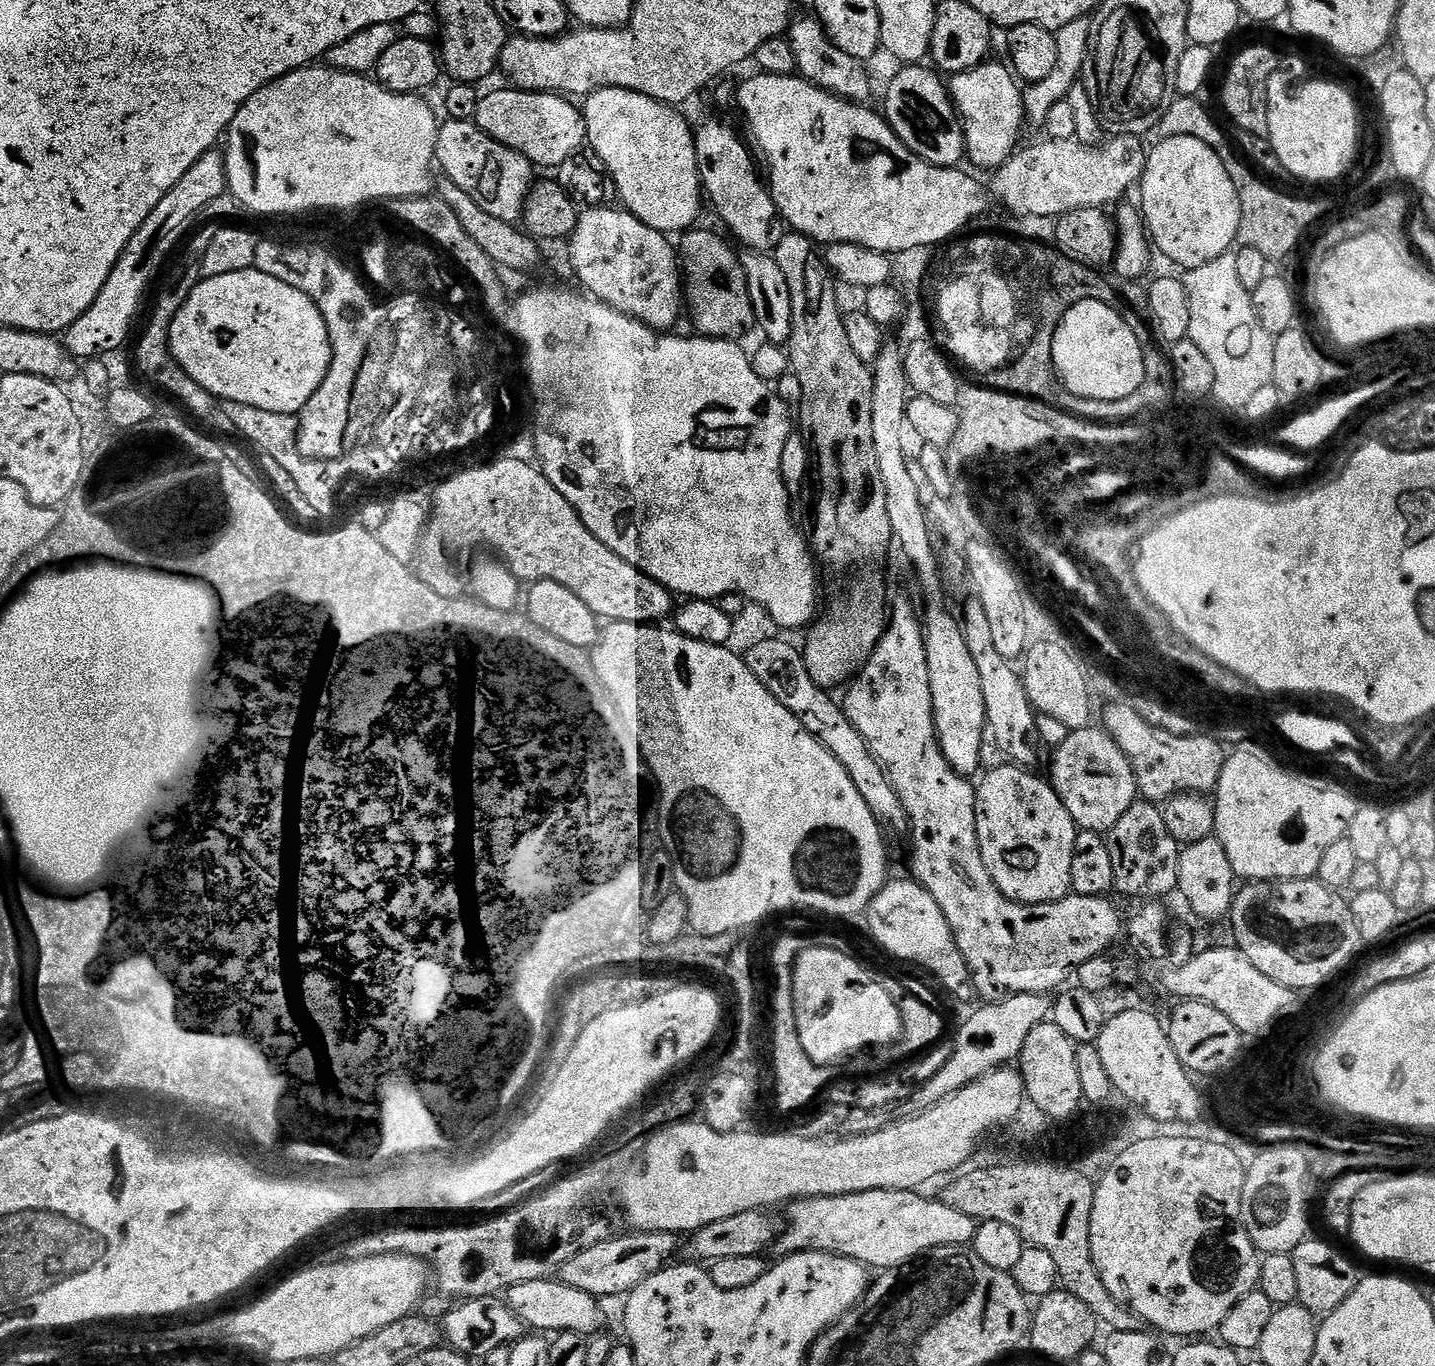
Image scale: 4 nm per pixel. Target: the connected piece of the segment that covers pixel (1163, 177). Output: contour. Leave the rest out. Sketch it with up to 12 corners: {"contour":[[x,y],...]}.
{"contour":[[1198,138],[1147,153],[1139,207],[1180,270],[1233,251],[1238,190]]}

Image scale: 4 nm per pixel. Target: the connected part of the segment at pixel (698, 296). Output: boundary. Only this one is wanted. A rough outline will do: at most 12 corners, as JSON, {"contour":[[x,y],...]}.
{"contour":[[699,228],[678,240],[687,315],[701,337],[756,328],[737,249]]}

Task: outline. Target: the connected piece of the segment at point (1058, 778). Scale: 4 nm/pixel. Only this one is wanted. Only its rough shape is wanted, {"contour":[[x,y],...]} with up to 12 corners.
{"contour":[[1103,727],[1052,756],[1079,831],[1107,834],[1137,803],[1134,770]]}

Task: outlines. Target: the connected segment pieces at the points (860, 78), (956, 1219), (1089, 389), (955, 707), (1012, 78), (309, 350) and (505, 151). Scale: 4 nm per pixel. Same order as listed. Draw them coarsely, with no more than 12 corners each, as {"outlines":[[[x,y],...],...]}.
{"outlines":[[[815,15],[786,33],[796,72],[843,100],[871,101],[865,61],[838,50]],[[919,1191],[787,1205],[781,1253],[896,1270],[973,1243],[977,1221]],[[1079,302],[1053,336],[1068,391],[1127,398],[1142,348],[1121,313]],[[923,609],[934,726],[946,762],[981,771],[988,727],[964,625]],[[1005,65],[955,73],[967,159],[1000,168],[1021,143],[1024,93]],[[255,266],[201,279],[169,329],[220,401],[299,414],[332,342]],[[445,119],[436,164],[486,214],[523,217],[533,164]]]}

